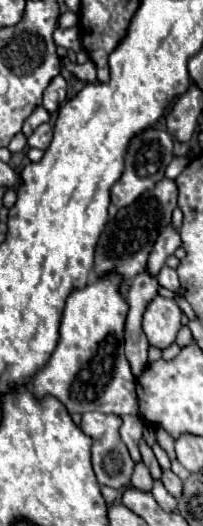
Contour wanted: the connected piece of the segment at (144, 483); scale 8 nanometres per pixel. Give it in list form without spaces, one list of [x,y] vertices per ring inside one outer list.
[[[137,462],[137,464],[135,464],[135,472],[133,472],[131,482],[133,482],[133,486],[139,488],[139,490],[145,490],[145,492],[151,490],[151,486],[153,486],[153,478],[149,476],[149,470],[145,468],[143,462]]]

